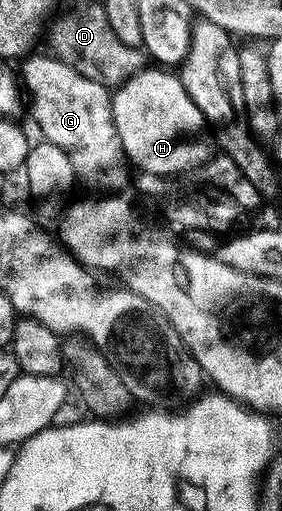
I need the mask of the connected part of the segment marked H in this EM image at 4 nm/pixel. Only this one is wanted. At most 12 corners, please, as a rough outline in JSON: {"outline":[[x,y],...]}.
{"outline":[[175,72],[111,94],[124,156],[163,179],[203,166],[210,133]]}

